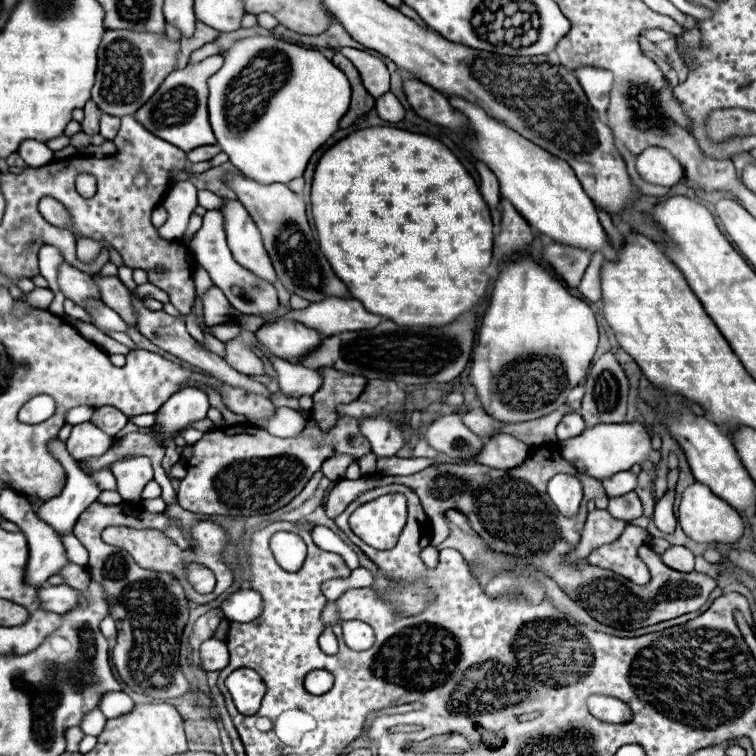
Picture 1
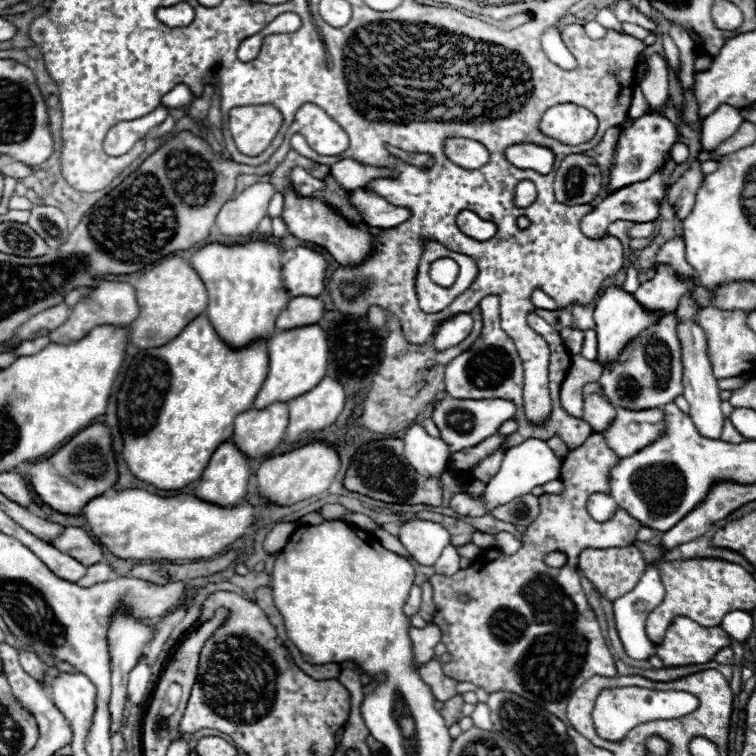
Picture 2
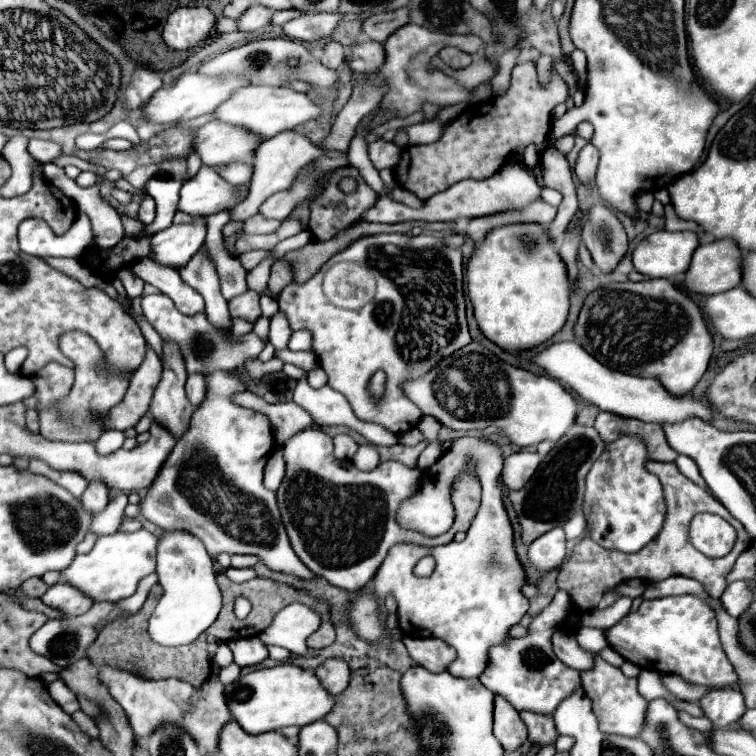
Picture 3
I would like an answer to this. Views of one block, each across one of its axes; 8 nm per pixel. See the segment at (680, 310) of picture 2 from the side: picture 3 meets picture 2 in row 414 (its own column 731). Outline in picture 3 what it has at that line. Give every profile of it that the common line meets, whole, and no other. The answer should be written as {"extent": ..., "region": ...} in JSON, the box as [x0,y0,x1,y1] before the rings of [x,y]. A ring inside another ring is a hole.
{"extent":[698,688,746,728],"region":[[[732,688],[710,690],[698,700],[698,704],[704,710],[704,716],[716,728],[726,728],[732,722],[738,722],[746,712],[744,696],[740,694],[740,690],[732,690]]]}

